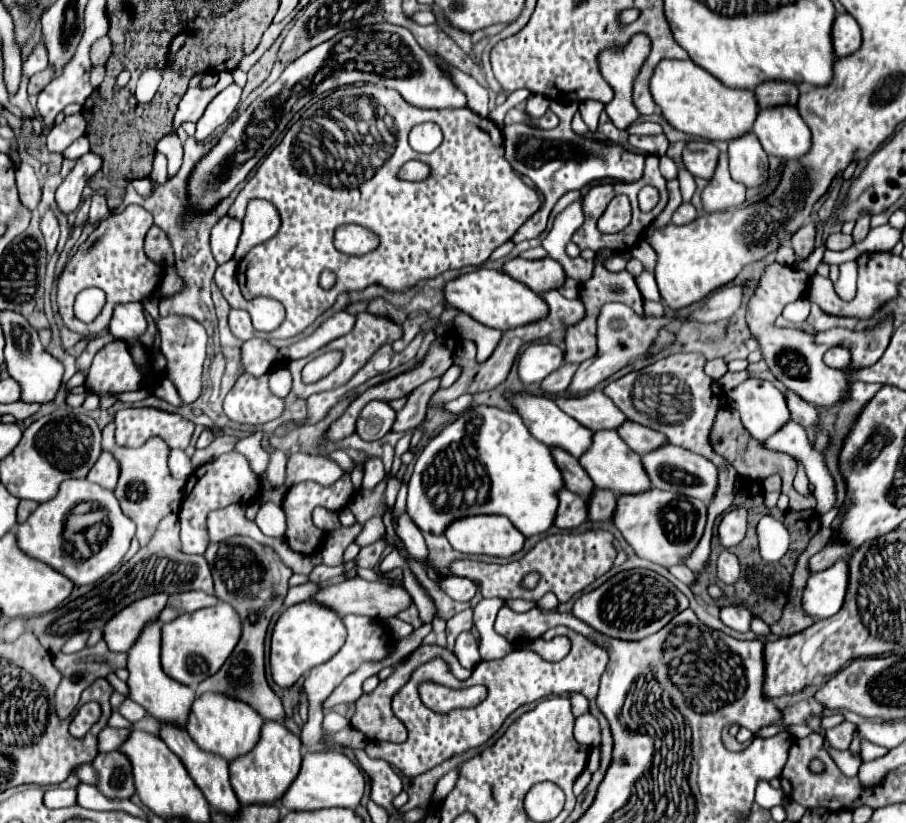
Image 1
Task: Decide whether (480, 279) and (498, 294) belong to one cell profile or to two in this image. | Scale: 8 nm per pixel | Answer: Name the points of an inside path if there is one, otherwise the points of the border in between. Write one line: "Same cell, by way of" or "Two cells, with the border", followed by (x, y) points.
Same cell, by way of (489, 287)

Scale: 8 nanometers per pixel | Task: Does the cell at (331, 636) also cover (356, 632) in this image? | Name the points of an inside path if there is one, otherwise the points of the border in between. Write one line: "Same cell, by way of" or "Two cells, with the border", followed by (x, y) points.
Two cells, with the border (305, 677), (313, 668), (333, 658), (343, 647), (347, 629), (342, 619)

